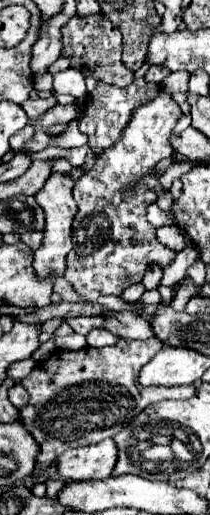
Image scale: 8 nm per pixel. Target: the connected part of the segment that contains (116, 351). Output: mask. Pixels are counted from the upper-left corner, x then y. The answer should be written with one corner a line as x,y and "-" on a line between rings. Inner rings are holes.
160,338
148,340
118,340
114,346
104,348
80,348
80,350
58,350
52,358
48,358
40,368
32,370
30,376
22,380
22,386
30,394
30,404
20,410
22,424
32,432
36,442
40,444
42,452
38,454
38,462
52,464
58,454
68,448
90,446
112,438
116,432
124,430
146,406
160,402
160,400
186,400
194,394
194,386
140,386
138,372
140,368
164,346

